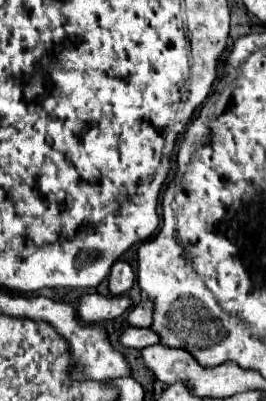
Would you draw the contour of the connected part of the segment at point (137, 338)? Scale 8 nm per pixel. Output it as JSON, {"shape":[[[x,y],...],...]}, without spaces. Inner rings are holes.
{"shape":[[[128,327],[122,337],[120,343],[124,347],[134,347],[134,349],[144,349],[148,345],[156,345],[160,343],[160,335],[152,329],[138,329],[138,327]]]}

